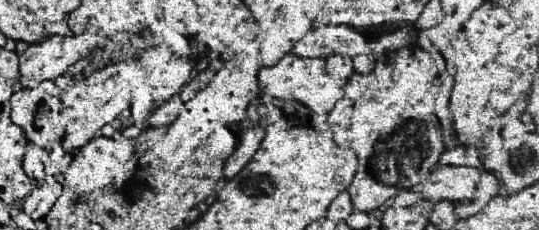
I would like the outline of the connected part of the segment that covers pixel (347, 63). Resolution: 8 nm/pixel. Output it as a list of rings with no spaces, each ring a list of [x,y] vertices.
[[[327,56],[327,72],[333,80],[345,80],[353,74],[353,60],[347,56]]]

